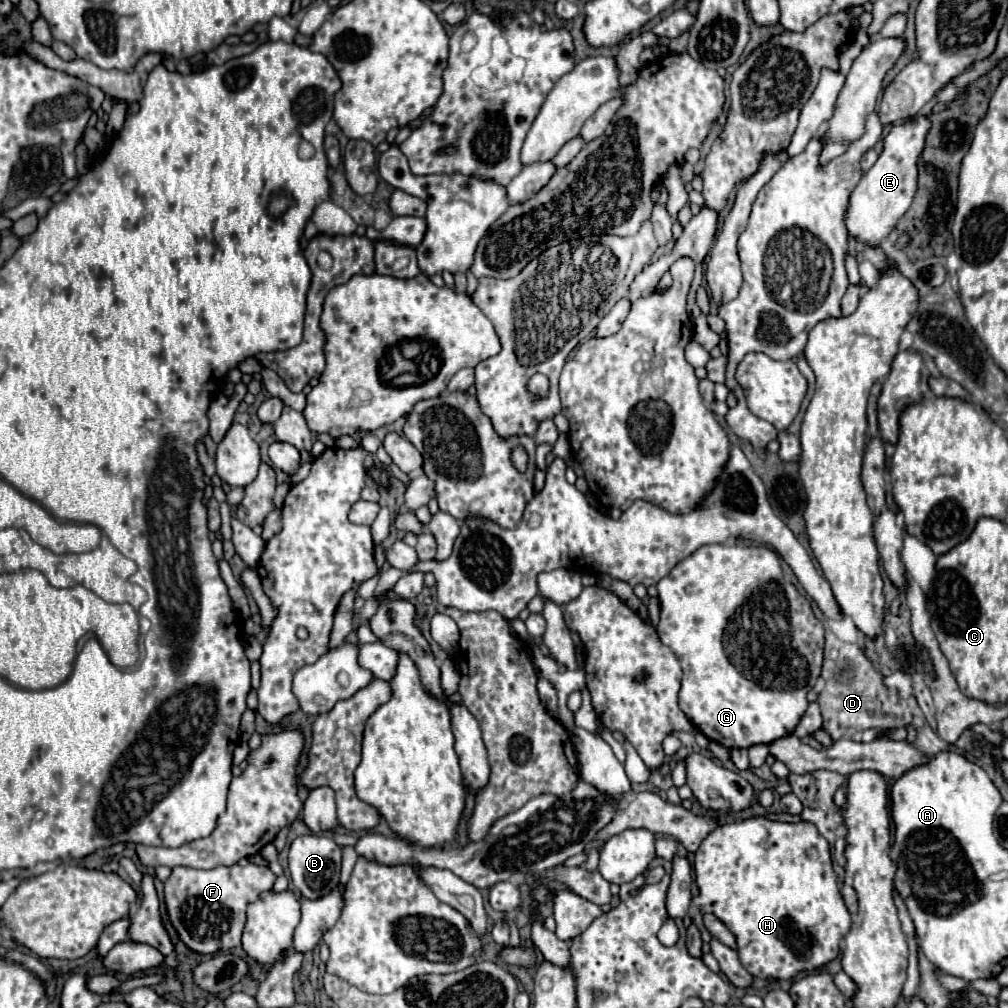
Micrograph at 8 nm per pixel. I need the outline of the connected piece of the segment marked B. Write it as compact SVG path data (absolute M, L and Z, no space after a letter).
M301 835L289 847L289 871L295 887L307 899L317 899L329 893L339 883L341 847L327 835Z

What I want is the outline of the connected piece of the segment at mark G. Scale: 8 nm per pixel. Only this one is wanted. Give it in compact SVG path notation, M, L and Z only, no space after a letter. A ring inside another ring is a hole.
M703 545L697 553L689 555L685 561L677 563L669 577L661 579L659 585L659 601L661 601L661 619L657 623L659 639L675 653L683 669L683 681L679 691L679 707L689 717L689 721L711 741L721 743L723 747L751 747L757 743L773 743L785 735L791 735L797 727L801 715L807 709L807 693L813 689L823 663L823 625L813 615L809 601L795 589L795 585L783 579L779 555L767 547L745 547L745 545Z

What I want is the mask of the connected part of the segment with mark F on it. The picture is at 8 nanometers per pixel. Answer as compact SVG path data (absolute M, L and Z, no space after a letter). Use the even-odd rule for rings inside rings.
M219 865L213 869L175 867L165 881L165 903L171 923L175 925L183 943L197 953L215 953L219 949L229 951L241 945L241 933L245 927L245 909L249 901L255 901L261 891L271 889L275 875L269 867L259 865Z

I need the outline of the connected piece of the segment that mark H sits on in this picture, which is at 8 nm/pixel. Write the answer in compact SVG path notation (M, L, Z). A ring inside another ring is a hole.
M749 817L749 819L743 819L743 821L721 825L721 827L713 829L713 833L709 833L709 837L701 843L699 851L695 853L693 869L695 869L695 881L697 881L697 887L699 887L699 895L693 897L693 905L701 913L713 913L735 935L739 959L741 959L743 967L753 977L759 977L759 979L793 979L799 973L813 973L817 969L821 969L823 965L827 965L829 961L833 961L839 955L839 943L851 927L851 915L849 915L849 911L843 903L841 891L839 891L839 879L837 879L837 873L833 871L829 843L825 841L825 837L821 837L817 833L817 829L813 825L809 825L805 821L781 823L781 821L771 821L767 817Z

